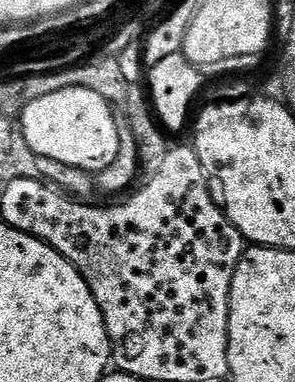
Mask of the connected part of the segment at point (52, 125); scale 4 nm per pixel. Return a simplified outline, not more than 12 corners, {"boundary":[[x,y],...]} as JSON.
{"boundary":[[31,98],[20,127],[44,158],[97,174],[120,147],[111,101]]}

